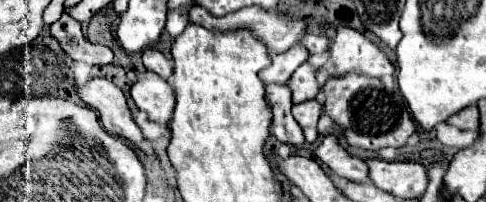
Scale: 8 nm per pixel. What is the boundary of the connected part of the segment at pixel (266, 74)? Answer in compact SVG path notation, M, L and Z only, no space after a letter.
M295 44L287 52L273 56L271 66L261 70L259 78L263 80L263 84L285 84L291 78L291 74L307 60L307 56L309 52L301 44Z

